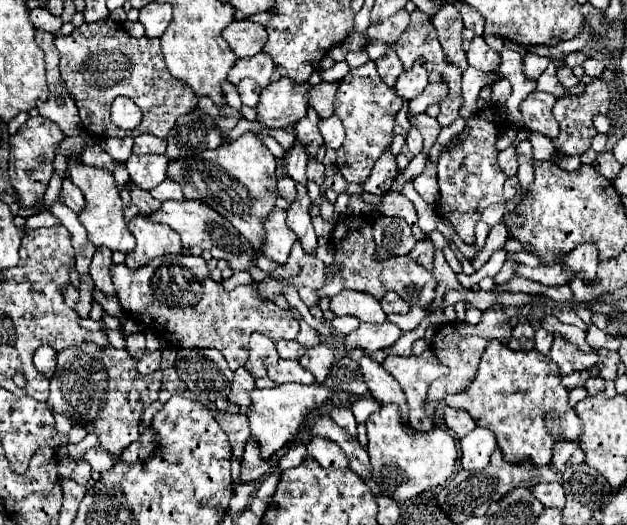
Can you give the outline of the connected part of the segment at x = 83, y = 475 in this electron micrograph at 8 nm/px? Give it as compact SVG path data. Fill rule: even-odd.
M80 460L80 462L76 464L76 468L72 470L72 476L70 476L70 478L72 478L76 484L86 486L86 484L90 482L90 474L92 474L92 468L88 466L88 462Z

